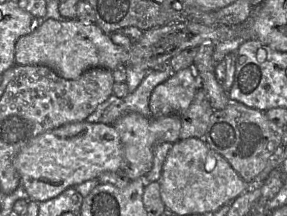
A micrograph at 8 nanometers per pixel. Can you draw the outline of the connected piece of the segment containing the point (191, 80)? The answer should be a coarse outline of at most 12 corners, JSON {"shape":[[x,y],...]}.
{"shape":[[193,66],[152,91],[152,115],[181,115],[201,83]]}

